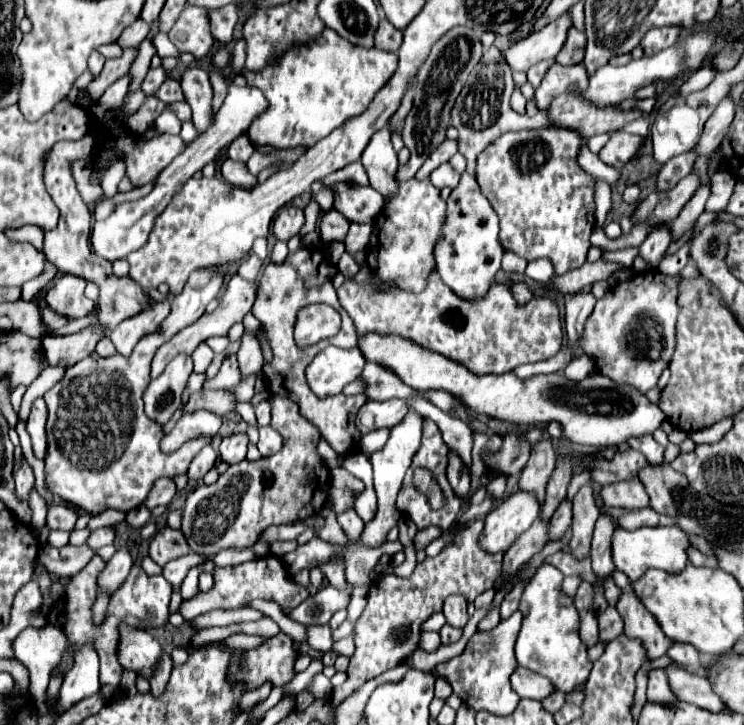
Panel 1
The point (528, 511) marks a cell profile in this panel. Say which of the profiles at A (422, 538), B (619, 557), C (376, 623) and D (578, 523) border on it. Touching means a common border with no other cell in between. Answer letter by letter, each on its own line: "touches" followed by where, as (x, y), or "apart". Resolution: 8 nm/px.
A: apart
B: apart
C: touches (483, 547)
D: apart

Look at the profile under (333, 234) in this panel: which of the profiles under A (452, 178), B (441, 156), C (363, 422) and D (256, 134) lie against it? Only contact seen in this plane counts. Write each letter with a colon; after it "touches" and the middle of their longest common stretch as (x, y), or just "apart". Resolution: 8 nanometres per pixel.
A: apart
B: apart
C: apart
D: apart

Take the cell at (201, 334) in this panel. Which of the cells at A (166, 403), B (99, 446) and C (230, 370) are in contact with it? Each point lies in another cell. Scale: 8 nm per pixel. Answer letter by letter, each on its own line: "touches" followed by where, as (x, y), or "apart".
A: touches (170, 361)
B: touches (169, 340)
C: apart

